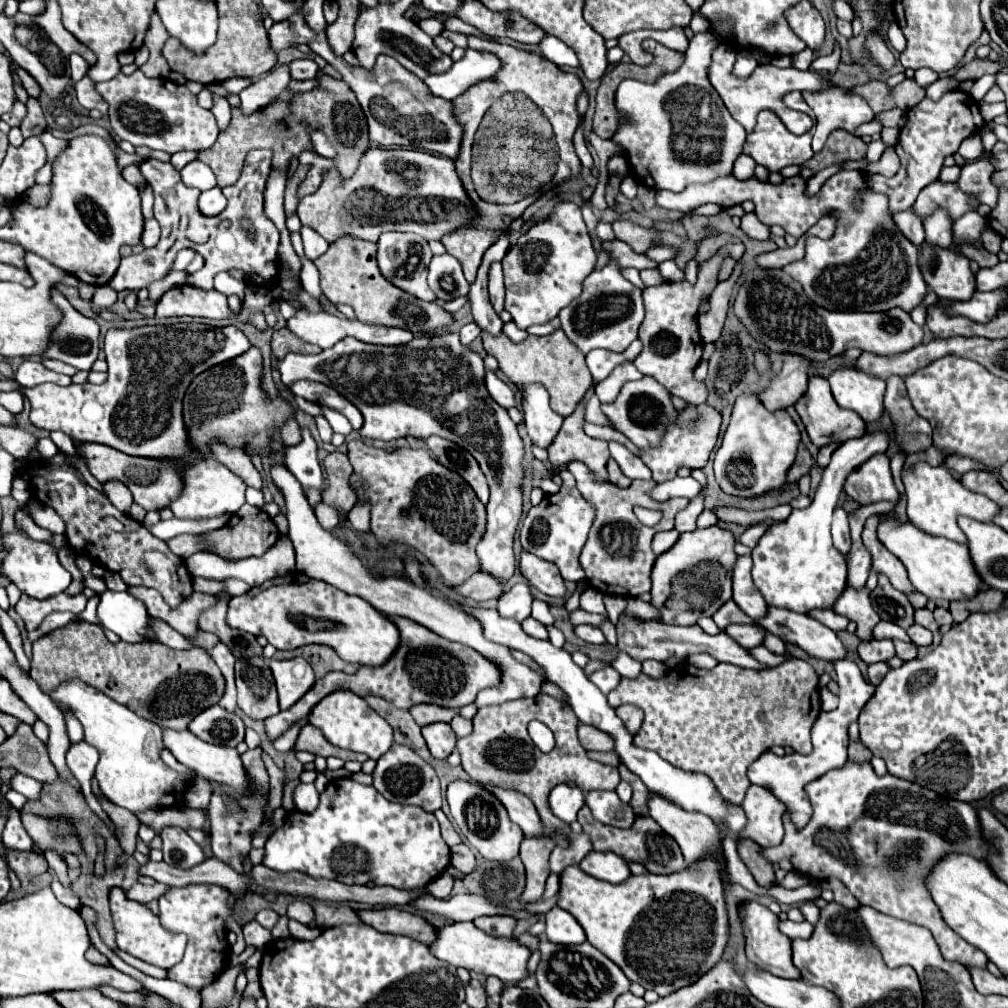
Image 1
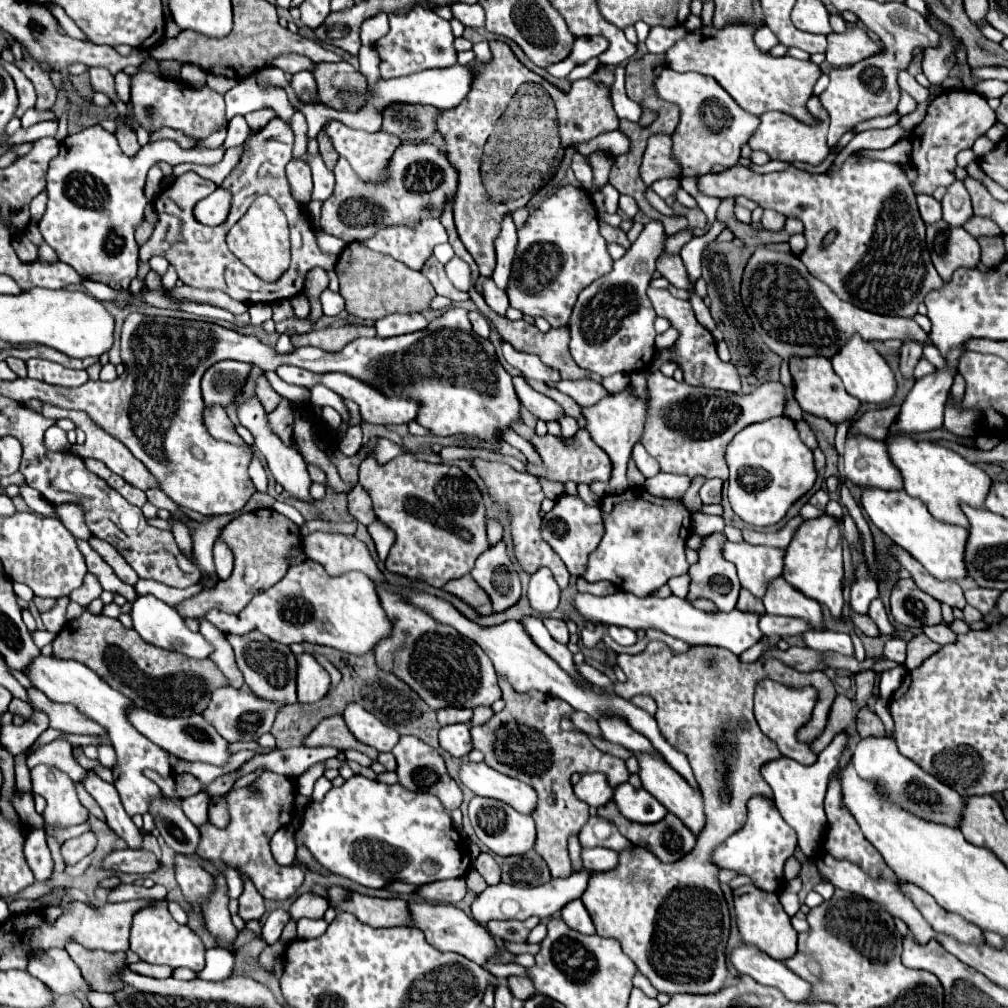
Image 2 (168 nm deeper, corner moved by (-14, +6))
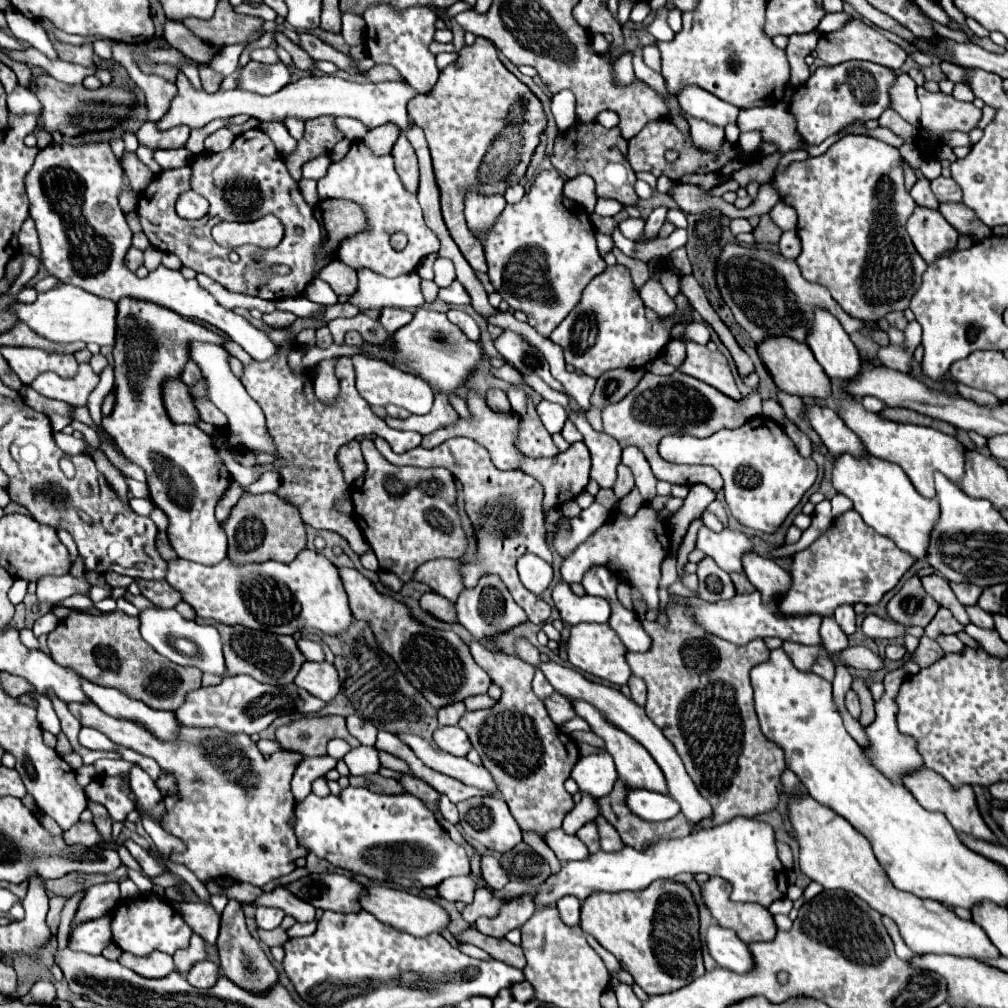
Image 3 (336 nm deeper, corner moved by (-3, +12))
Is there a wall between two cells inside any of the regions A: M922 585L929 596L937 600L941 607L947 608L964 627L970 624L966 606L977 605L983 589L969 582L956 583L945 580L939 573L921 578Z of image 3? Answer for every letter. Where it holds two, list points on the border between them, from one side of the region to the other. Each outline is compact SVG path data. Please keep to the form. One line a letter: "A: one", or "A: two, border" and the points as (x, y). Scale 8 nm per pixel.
A: two, border (949, 582), (949, 587), (953, 594), (964, 607)

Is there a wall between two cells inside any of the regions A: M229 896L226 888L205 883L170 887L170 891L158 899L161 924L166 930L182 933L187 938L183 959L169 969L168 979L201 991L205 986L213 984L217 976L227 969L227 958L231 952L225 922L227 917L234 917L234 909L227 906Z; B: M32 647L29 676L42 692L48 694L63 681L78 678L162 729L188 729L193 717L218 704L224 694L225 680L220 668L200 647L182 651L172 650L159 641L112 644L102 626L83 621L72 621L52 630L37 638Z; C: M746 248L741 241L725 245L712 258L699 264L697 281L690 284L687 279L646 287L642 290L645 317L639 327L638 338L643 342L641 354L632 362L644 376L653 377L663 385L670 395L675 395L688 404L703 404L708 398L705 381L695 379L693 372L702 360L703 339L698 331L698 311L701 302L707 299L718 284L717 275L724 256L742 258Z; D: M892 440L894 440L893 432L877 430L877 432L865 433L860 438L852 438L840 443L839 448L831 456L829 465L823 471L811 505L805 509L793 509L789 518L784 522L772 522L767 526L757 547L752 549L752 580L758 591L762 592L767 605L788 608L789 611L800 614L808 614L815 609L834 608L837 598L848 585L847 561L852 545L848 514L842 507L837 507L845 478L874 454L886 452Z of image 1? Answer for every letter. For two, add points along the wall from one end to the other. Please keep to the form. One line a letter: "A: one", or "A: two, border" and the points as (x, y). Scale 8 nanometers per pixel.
A: one
B: one
C: one
D: two, border (836, 506), (831, 515), (831, 540), (832, 545), (846, 562)

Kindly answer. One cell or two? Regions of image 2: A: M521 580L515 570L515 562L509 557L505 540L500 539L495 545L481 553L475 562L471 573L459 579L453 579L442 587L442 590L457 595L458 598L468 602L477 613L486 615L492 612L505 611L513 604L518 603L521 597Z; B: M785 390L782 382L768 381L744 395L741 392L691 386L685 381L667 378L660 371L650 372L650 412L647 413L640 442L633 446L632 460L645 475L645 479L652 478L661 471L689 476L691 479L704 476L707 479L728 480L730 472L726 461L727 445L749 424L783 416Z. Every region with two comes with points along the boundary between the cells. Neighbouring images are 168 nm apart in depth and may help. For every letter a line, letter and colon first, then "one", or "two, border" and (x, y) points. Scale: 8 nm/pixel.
A: two, border (470, 573), (471, 577), (489, 595), (492, 611)
B: two, border (640, 442), (651, 456), (661, 470)

